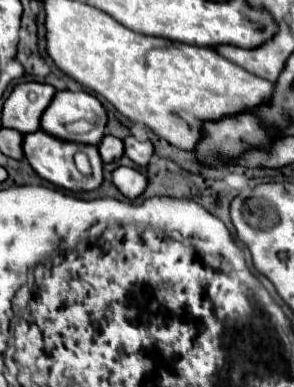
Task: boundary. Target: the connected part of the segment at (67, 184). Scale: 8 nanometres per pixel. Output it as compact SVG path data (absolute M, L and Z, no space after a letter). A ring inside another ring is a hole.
M37 130L37 132L31 132L31 134L25 134L23 136L23 152L25 152L25 158L29 162L29 166L41 176L45 178L47 182L59 186L59 188L65 188L65 190L71 190L71 192L79 192L79 190L95 190L101 180L103 180L103 162L101 162L101 172L99 172L99 152L95 146L89 146L89 144L69 144L65 140L57 140L53 136L49 136L47 132L43 130ZM75 152L85 152L89 156L89 162L91 162L91 174L85 176L77 170L75 162L73 162L73 156Z

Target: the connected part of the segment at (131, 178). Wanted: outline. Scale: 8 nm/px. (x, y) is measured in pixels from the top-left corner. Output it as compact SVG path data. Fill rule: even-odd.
M119 166L111 172L111 182L115 184L115 188L127 196L127 198L137 198L143 190L145 190L145 176L141 172L137 172L135 168L127 168L127 166Z

